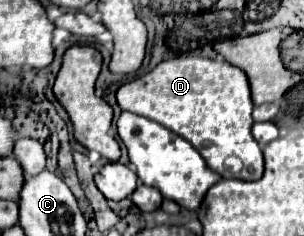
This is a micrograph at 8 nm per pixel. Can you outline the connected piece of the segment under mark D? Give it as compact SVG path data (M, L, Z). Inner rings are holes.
M180 54L178 58L164 60L152 72L122 84L116 92L116 100L122 110L146 116L188 140L206 160L206 166L210 166L210 170L222 178L262 178L262 150L250 134L254 124L254 106L248 78L240 68L228 64L222 55L210 59L194 54Z

